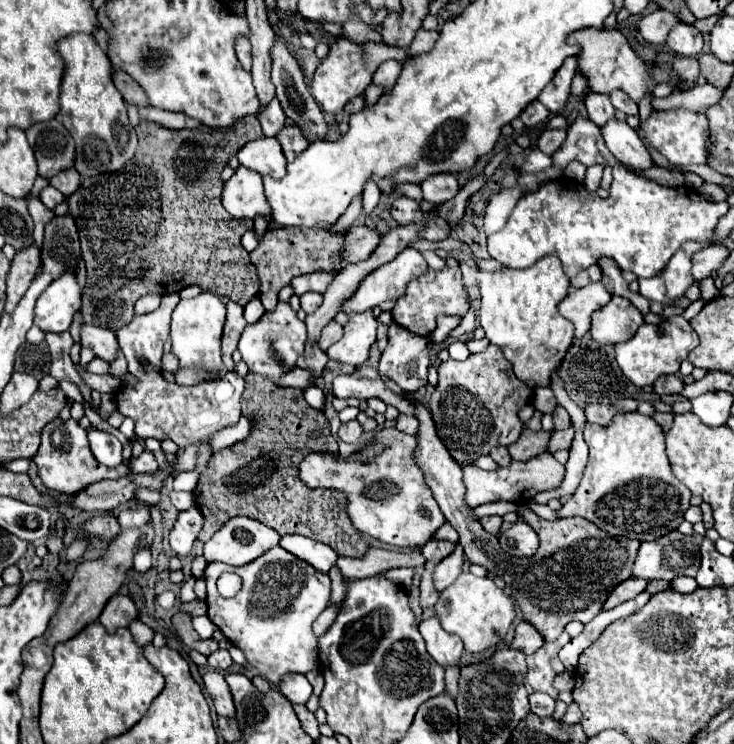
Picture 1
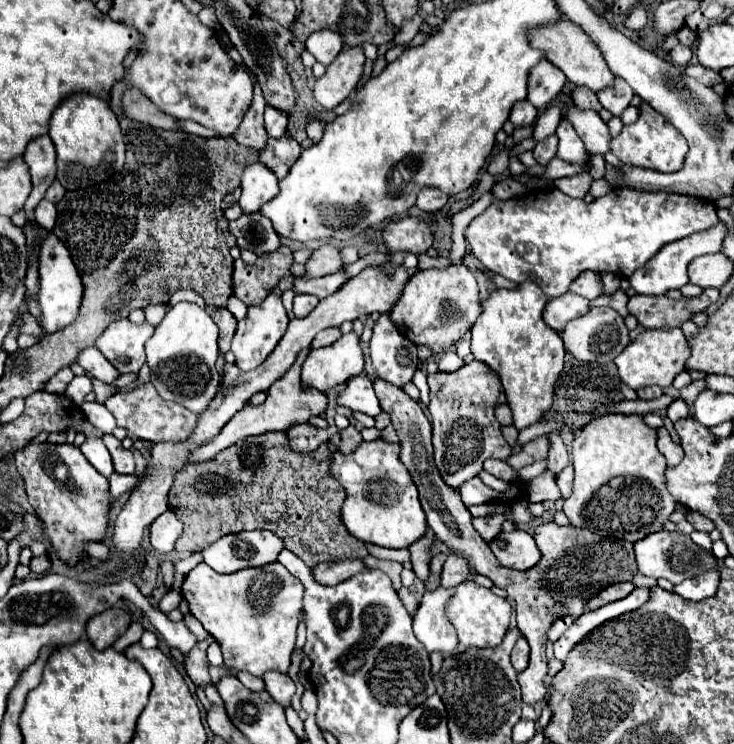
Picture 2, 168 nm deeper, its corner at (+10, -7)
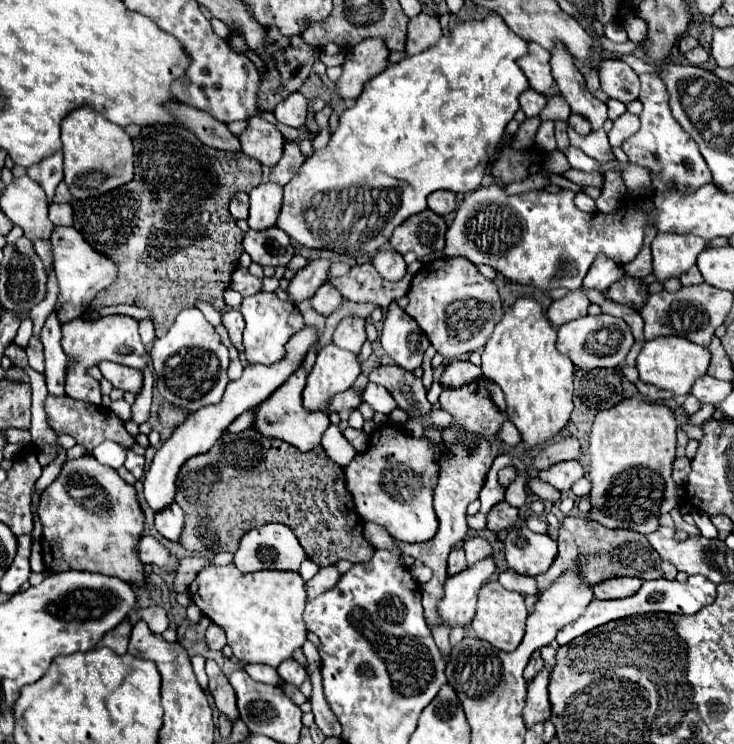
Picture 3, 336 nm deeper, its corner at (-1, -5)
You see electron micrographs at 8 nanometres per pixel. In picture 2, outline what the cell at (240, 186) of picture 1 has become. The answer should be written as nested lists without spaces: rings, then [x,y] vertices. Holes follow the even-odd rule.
[[[260,213],[242,215],[236,221],[230,221],[230,233],[236,237],[240,249],[248,249],[256,255],[272,253],[280,247],[280,237],[272,229],[272,223]]]

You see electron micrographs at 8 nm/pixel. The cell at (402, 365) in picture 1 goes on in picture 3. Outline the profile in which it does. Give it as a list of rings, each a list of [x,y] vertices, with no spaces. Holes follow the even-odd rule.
[[[395,301],[385,313],[383,333],[379,341],[395,365],[405,371],[415,371],[421,367],[423,353],[429,347],[427,335]]]

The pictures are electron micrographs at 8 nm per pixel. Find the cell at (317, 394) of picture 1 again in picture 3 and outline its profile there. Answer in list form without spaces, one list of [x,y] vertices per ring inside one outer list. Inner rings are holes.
[[[329,425],[329,429],[323,435],[321,445],[325,447],[325,453],[339,463],[341,467],[345,467],[353,457],[355,457],[355,449],[347,443],[347,439],[343,437],[339,425]]]

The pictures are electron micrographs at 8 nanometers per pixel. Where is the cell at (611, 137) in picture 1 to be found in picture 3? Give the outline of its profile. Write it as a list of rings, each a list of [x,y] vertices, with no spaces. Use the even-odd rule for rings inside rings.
[[[561,45],[551,51],[551,69],[553,79],[559,85],[561,95],[569,103],[571,111],[585,117],[593,131],[601,129],[607,119],[607,105],[587,91],[581,71],[577,69],[569,51],[565,51]]]

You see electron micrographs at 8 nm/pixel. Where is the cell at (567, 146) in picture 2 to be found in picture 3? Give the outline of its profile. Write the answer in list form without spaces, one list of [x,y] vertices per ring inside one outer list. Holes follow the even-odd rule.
[[[571,113],[571,117],[569,117],[569,125],[571,125],[579,135],[591,133],[591,125],[587,123],[587,119],[583,119],[583,117],[575,115],[575,113]]]

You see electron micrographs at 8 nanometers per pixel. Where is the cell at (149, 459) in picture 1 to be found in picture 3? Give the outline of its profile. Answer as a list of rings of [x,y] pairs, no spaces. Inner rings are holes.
[[[127,449],[127,459],[125,459],[125,467],[129,473],[133,473],[135,479],[139,479],[143,475],[143,469],[145,469],[145,459],[137,453],[133,453],[131,449]]]

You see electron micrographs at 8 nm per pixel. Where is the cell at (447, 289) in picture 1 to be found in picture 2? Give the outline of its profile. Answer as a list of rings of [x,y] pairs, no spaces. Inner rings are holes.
[[[450,265],[448,269],[416,271],[392,307],[390,319],[398,325],[400,333],[416,345],[428,345],[434,353],[444,353],[464,339],[480,313],[480,291],[474,275],[464,265]]]

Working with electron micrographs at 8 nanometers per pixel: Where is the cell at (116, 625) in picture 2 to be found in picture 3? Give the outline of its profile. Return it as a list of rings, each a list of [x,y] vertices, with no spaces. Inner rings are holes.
[[[129,619],[121,621],[115,629],[107,631],[107,635],[103,635],[103,639],[97,643],[99,647],[109,647],[115,653],[123,655],[127,653],[127,643],[129,643],[129,635],[131,635],[131,623]]]

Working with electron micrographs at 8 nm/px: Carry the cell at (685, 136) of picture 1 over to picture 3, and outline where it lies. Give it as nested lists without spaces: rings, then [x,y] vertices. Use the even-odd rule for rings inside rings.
[[[643,73],[641,79],[641,95],[639,101],[643,103],[641,111],[641,129],[629,137],[621,149],[629,157],[629,161],[649,167],[653,171],[655,189],[665,189],[669,185],[675,185],[685,191],[695,191],[701,185],[711,183],[711,173],[707,169],[705,159],[699,153],[697,143],[683,131],[683,127],[673,119],[669,109],[669,95],[665,91],[663,81],[655,73]]]

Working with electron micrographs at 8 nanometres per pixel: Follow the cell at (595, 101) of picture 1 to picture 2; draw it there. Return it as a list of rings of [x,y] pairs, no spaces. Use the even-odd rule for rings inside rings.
[[[576,87],[576,89],[572,91],[572,101],[574,101],[580,109],[592,109],[592,111],[600,111],[600,109],[602,109],[596,93],[592,93],[588,87]]]

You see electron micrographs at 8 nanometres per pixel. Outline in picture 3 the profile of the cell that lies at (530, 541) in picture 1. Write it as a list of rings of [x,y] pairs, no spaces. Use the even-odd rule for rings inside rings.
[[[527,527],[511,529],[505,539],[505,557],[511,569],[521,575],[539,575],[557,557],[557,543],[549,535],[533,533]]]

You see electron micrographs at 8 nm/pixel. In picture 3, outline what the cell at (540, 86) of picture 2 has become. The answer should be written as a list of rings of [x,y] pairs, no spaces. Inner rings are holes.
[[[529,43],[529,53],[519,59],[519,67],[527,75],[531,89],[535,89],[541,95],[547,95],[553,85],[549,59],[551,59],[551,53],[539,47],[537,43]]]

